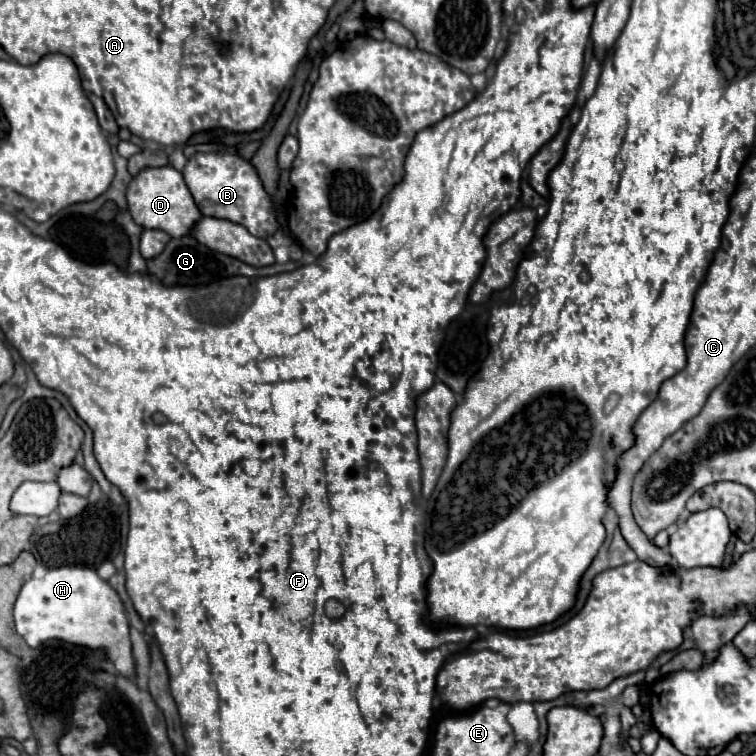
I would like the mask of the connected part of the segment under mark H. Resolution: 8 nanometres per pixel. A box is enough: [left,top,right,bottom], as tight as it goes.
[15,567,135,675]

